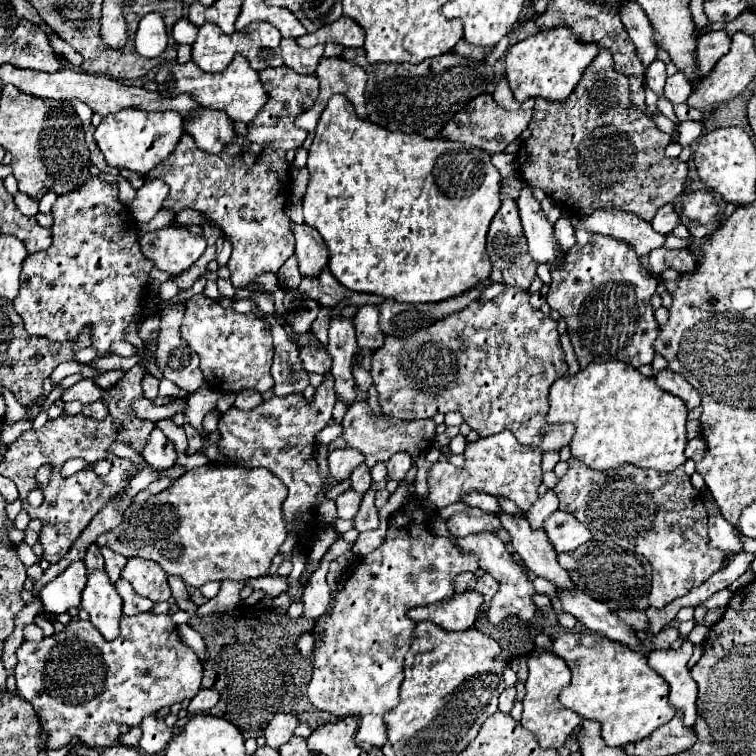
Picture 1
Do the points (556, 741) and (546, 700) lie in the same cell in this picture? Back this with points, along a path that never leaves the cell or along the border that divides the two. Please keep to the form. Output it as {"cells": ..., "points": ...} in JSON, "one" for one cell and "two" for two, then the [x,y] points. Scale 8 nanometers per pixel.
{"cells":"one","points":[[549,735]]}

